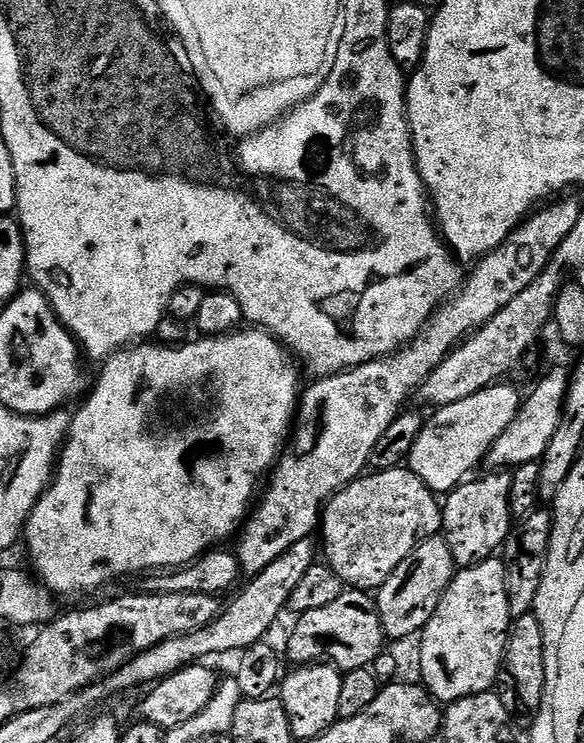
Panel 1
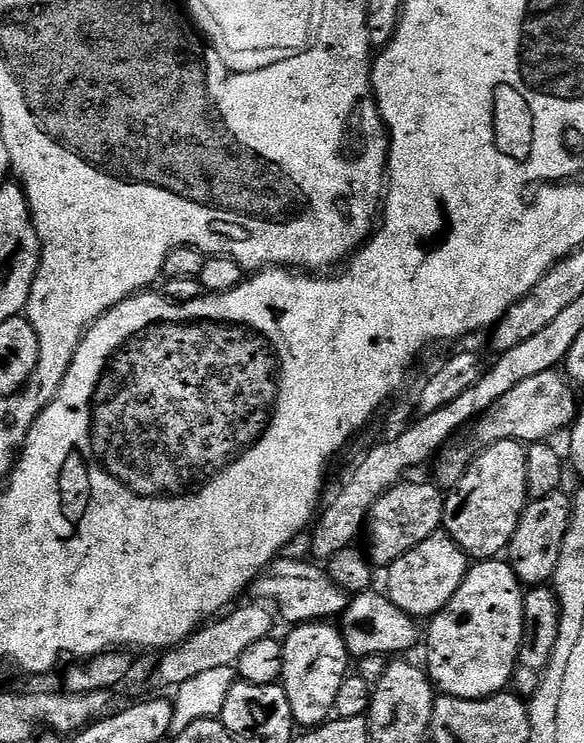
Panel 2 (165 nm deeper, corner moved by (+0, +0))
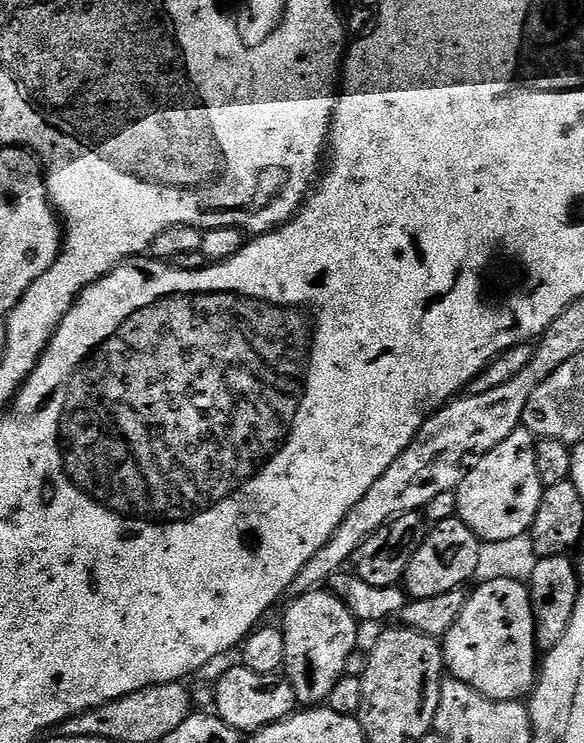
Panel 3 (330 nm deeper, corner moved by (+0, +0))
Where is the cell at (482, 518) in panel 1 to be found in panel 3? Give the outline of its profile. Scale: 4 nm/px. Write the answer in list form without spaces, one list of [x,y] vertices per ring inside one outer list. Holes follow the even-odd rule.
[[[521,426],[510,434],[510,438],[498,442],[462,478],[456,489],[458,519],[482,542],[501,542],[525,535],[532,527],[539,503],[545,491],[538,478],[538,466],[534,463],[537,437]]]

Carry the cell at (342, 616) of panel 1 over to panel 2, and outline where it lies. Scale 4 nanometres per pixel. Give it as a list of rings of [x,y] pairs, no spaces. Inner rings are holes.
[[[376,590],[357,592],[351,597],[343,615],[339,617],[338,627],[344,636],[349,657],[361,658],[368,655],[406,654],[409,649],[417,647],[422,640],[422,628],[419,628],[417,617],[406,614],[394,606],[387,595],[376,593]]]

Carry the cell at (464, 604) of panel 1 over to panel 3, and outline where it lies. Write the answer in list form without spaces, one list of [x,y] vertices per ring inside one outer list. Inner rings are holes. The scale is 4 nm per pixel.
[[[486,581],[474,588],[465,599],[458,622],[442,638],[447,671],[451,679],[466,682],[491,700],[523,701],[538,679],[532,597],[518,581]]]

